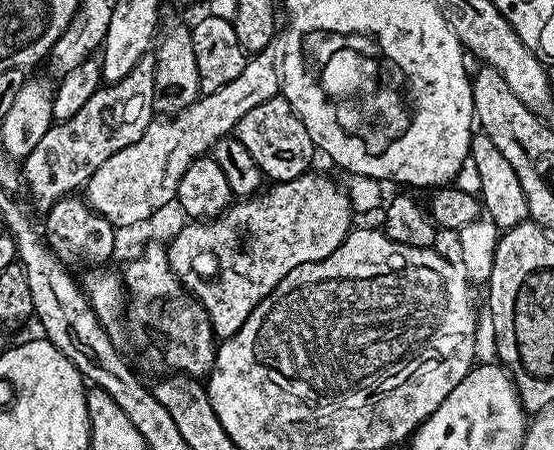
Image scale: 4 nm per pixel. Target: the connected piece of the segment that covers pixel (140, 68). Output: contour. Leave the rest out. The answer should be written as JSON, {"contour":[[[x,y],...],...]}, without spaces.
{"contour":[[[148,53],[124,77],[115,83],[106,83],[99,87],[88,101],[71,119],[55,122],[40,137],[36,149],[28,153],[21,164],[20,175],[24,187],[30,190],[30,199],[42,213],[50,210],[56,201],[67,198],[77,189],[85,188],[86,182],[108,161],[120,153],[120,149],[128,149],[140,137],[144,137],[144,129],[156,118],[154,110],[154,57]]]}

